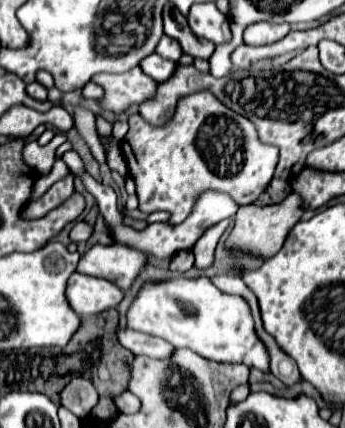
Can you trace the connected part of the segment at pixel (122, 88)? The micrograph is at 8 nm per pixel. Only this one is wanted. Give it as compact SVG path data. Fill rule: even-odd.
M135 67L123 75L99 73L91 81L99 83L105 89L103 105L107 109L113 109L115 113L121 113L129 105L139 105L139 103L147 101L149 97L153 97L155 85L157 85L139 67Z

